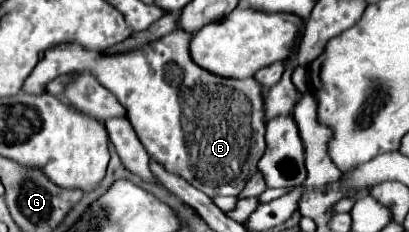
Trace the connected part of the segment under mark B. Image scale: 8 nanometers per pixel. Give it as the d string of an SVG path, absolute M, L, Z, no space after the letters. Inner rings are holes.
M177 28L175 32L161 36L141 48L109 54L103 50L87 50L81 44L67 42L51 46L43 60L35 66L31 76L25 80L23 90L31 94L41 94L45 82L51 82L59 74L67 74L73 70L81 70L93 74L97 82L107 88L125 108L131 126L135 128L139 140L143 142L145 150L149 152L151 160L161 164L167 172L185 178L197 190L205 192L207 196L239 196L245 188L247 180L257 172L257 162L265 152L265 88L255 78L223 78L217 74L209 74L201 66L197 66L189 52L191 42L189 32ZM179 94L183 94L185 110L181 110Z

